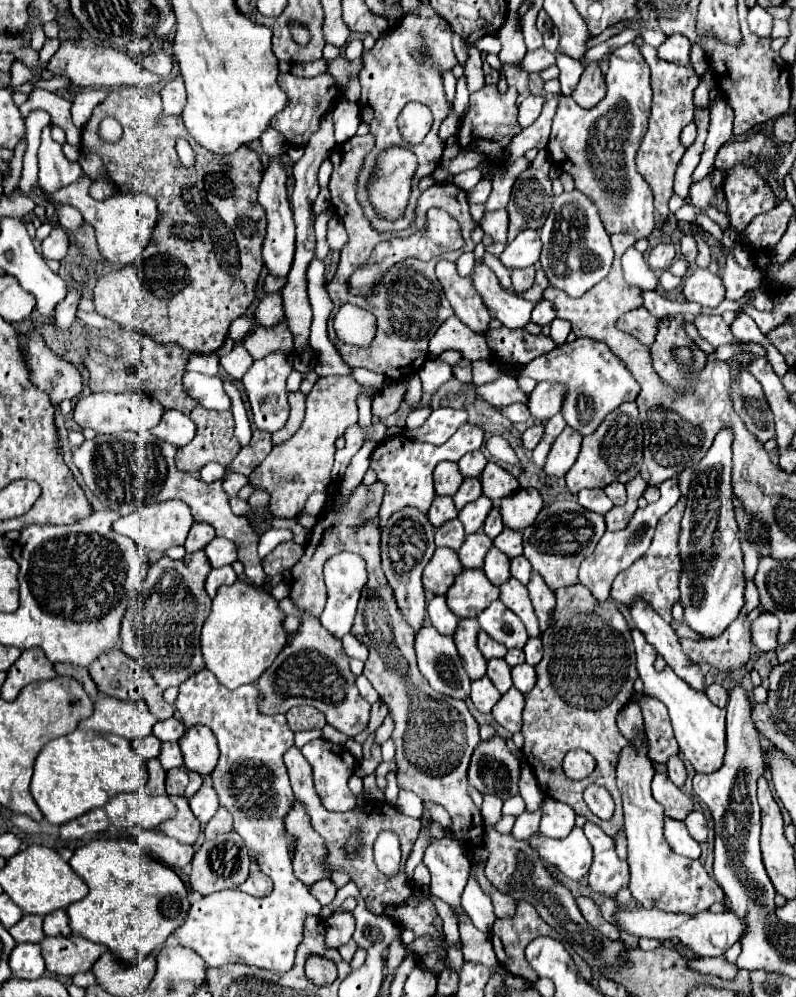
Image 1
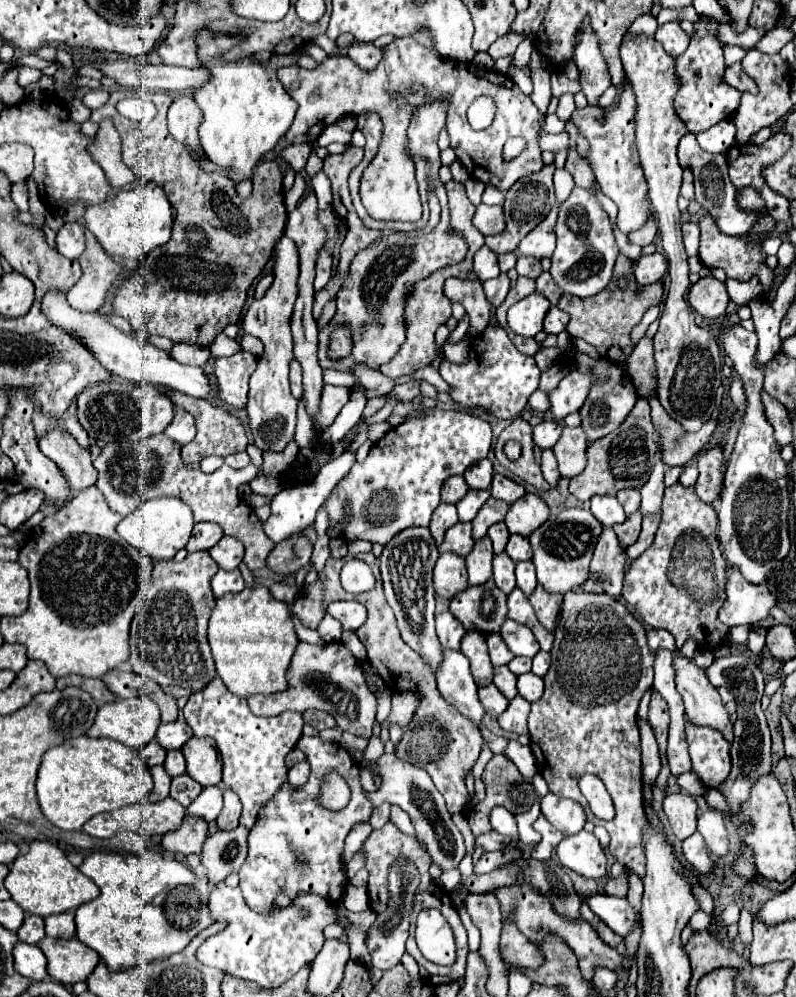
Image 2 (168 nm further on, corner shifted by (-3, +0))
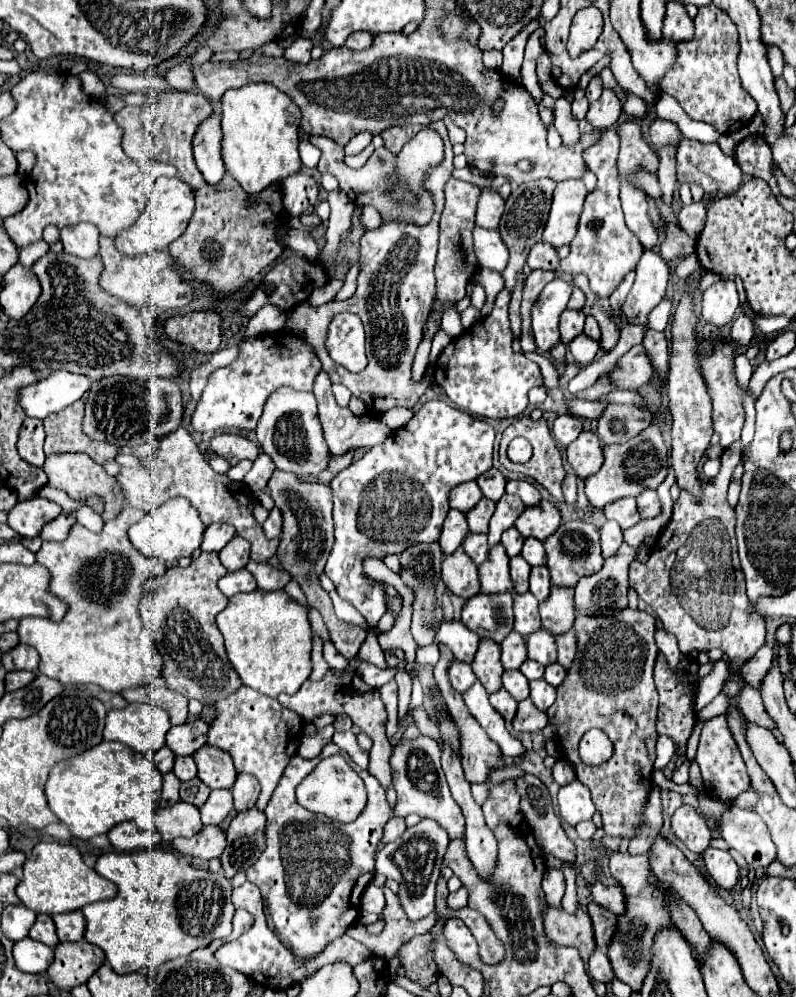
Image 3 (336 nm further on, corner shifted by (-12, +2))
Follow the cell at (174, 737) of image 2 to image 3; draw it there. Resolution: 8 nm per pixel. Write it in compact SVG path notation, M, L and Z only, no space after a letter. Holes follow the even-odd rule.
M203 720L173 726L169 730L169 736L167 736L167 746L177 756L191 756L201 746L207 744L207 730L209 730L209 726Z

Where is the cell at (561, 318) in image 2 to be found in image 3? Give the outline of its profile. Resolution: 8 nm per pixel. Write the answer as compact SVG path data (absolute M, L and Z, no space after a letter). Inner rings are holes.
M565 310L561 314L561 342L569 344L575 336L583 334L585 314L581 310Z

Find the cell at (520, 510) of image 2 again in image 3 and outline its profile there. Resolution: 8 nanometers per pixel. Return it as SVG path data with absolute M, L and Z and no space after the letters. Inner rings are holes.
M543 500L533 508L525 508L525 512L517 518L515 528L521 532L521 536L537 538L543 542L559 528L559 524L561 524L559 510L551 502Z

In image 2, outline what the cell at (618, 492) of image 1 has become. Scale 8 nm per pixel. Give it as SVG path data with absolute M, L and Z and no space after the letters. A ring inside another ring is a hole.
M620 490L620 492L616 494L616 498L618 498L618 502L624 506L626 514L636 512L638 506L640 506L640 492L638 492L638 490Z

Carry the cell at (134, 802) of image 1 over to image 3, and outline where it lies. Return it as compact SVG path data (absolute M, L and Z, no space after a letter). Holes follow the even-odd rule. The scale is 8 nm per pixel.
M177 802L175 806L155 812L155 826L165 842L175 838L191 838L201 830L199 808L187 802Z

